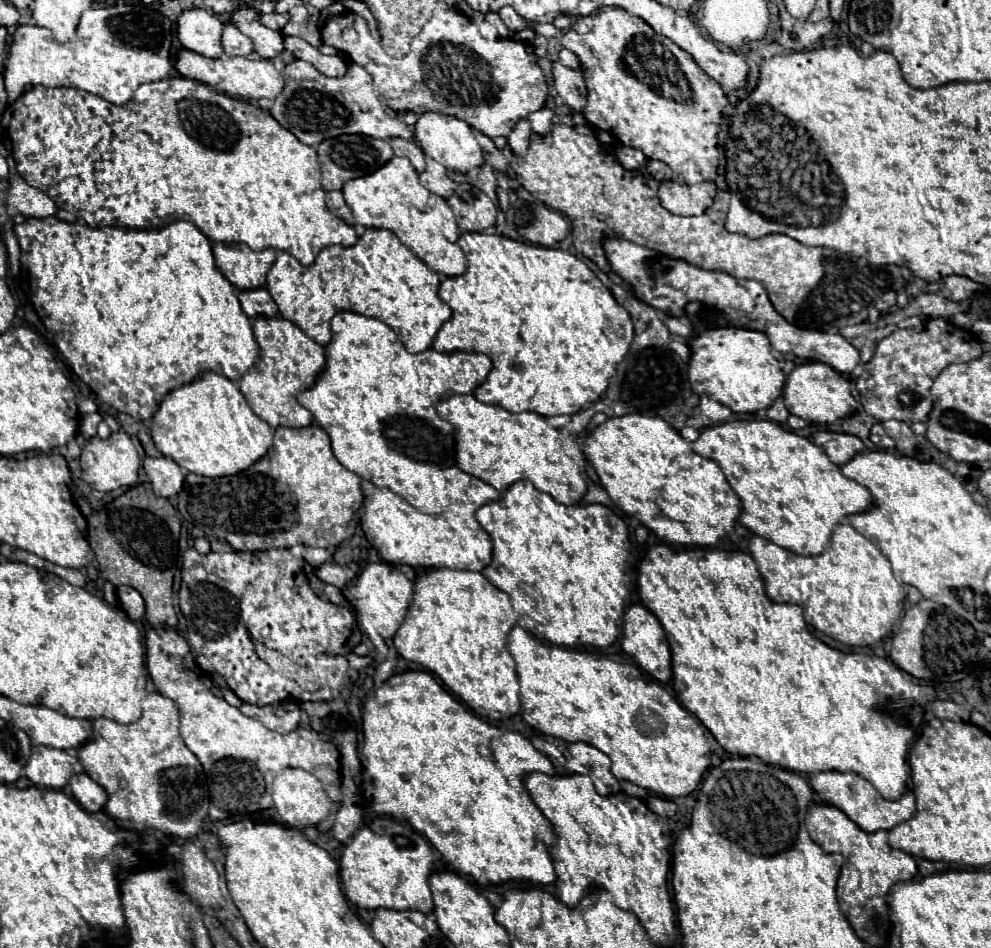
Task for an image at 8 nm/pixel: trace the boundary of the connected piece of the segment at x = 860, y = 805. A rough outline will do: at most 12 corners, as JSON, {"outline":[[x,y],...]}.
{"outline":[[820,772],[812,788],[864,832],[890,832],[916,814],[906,792],[884,800],[850,772]]}

